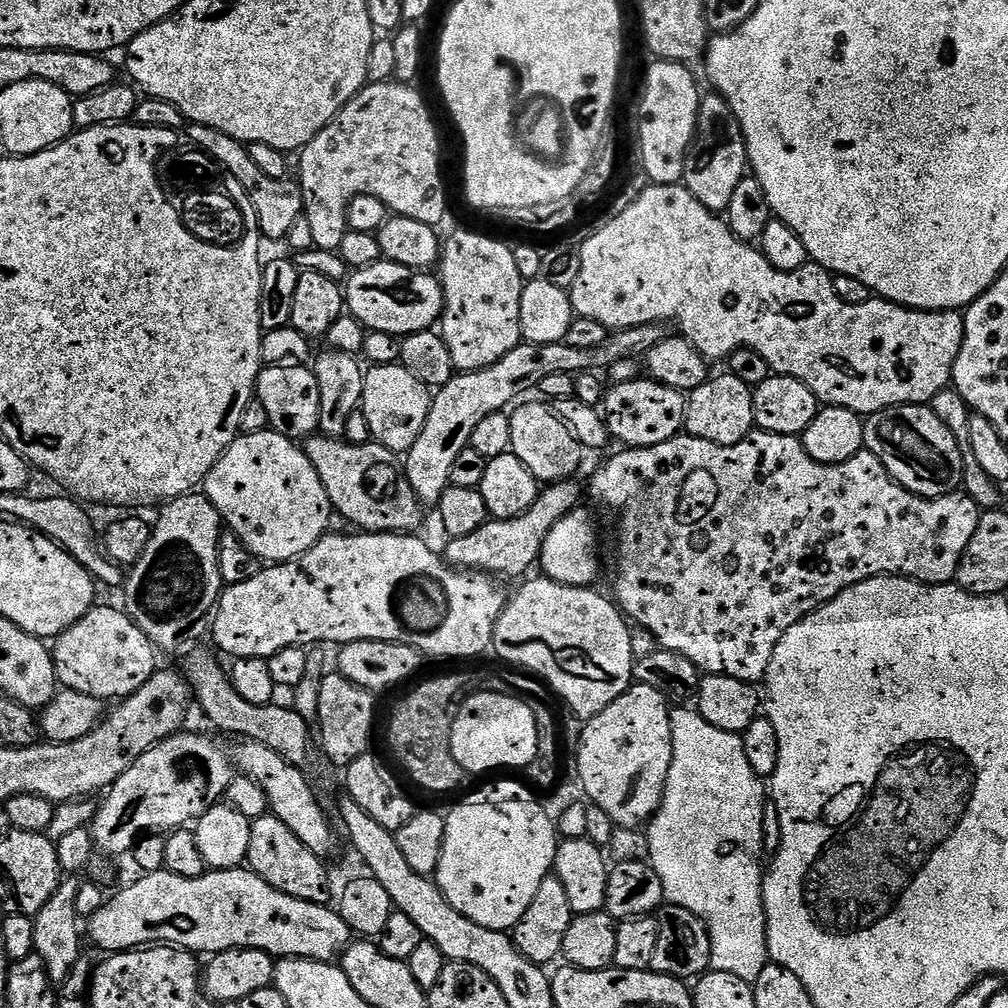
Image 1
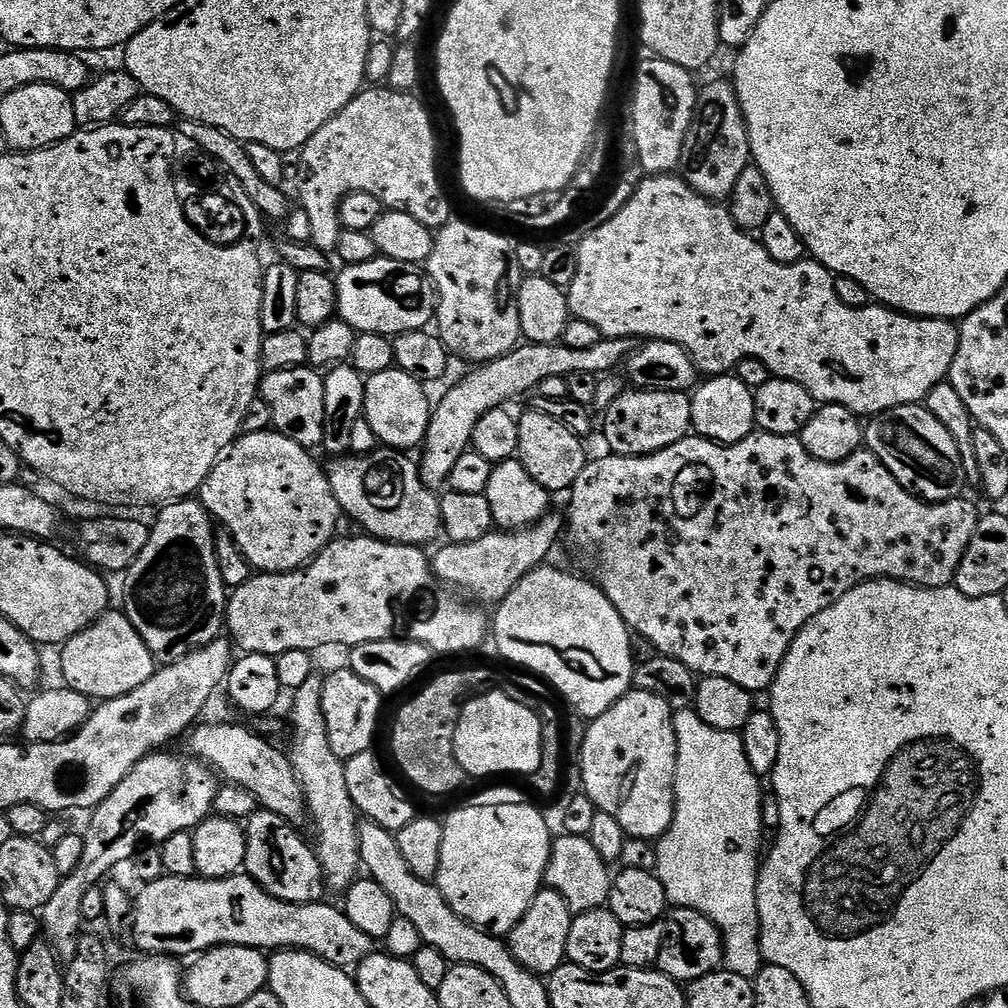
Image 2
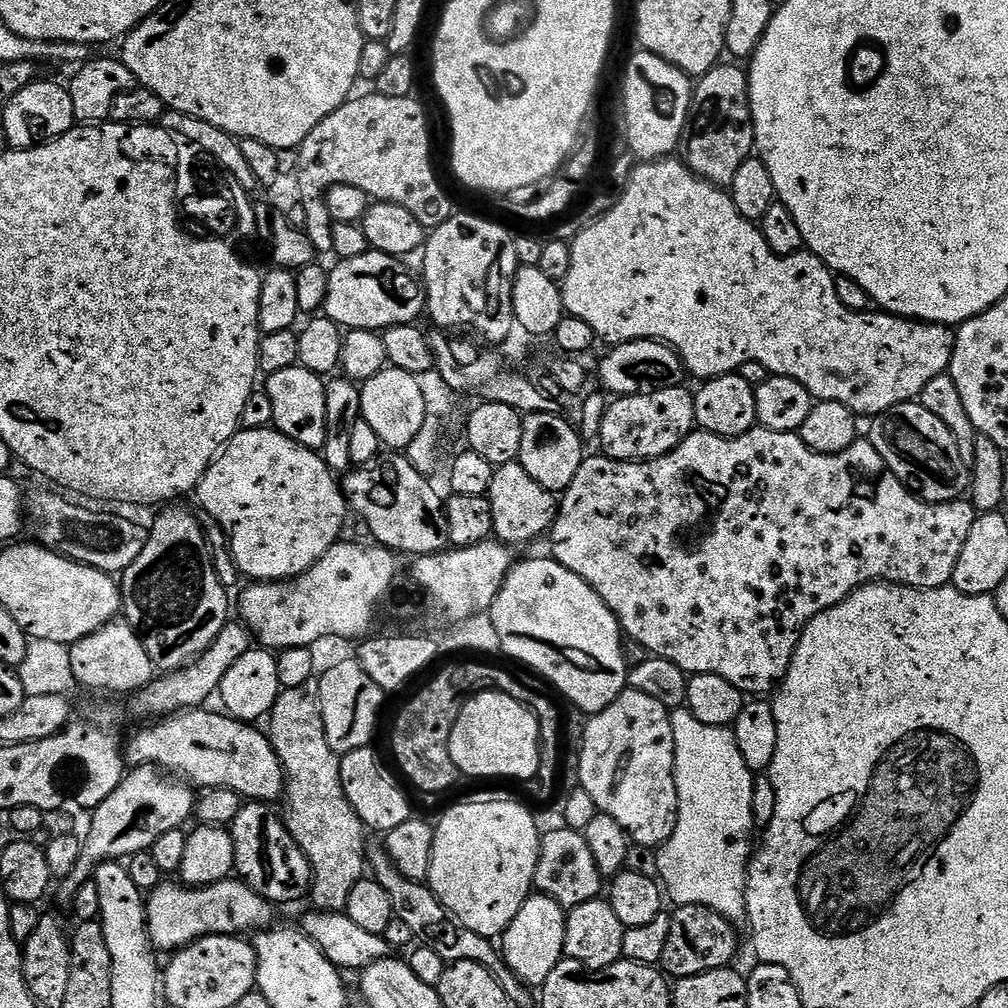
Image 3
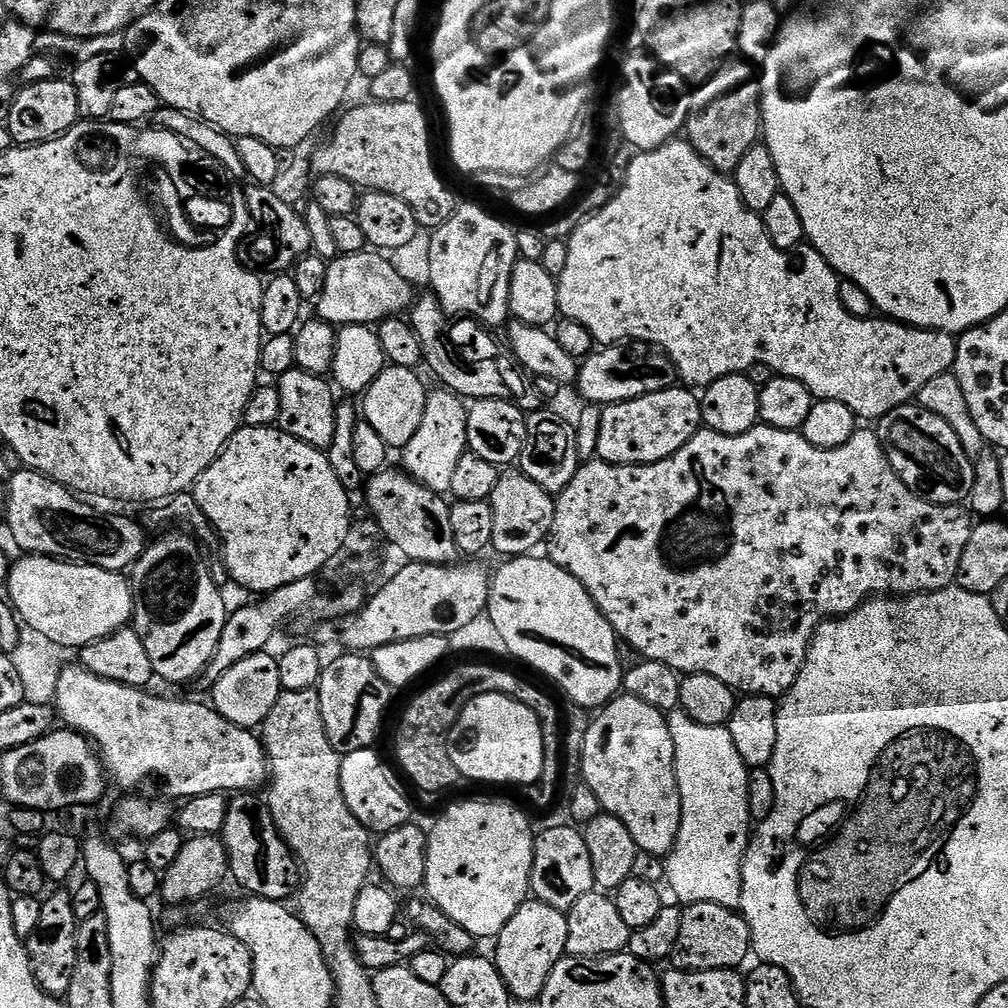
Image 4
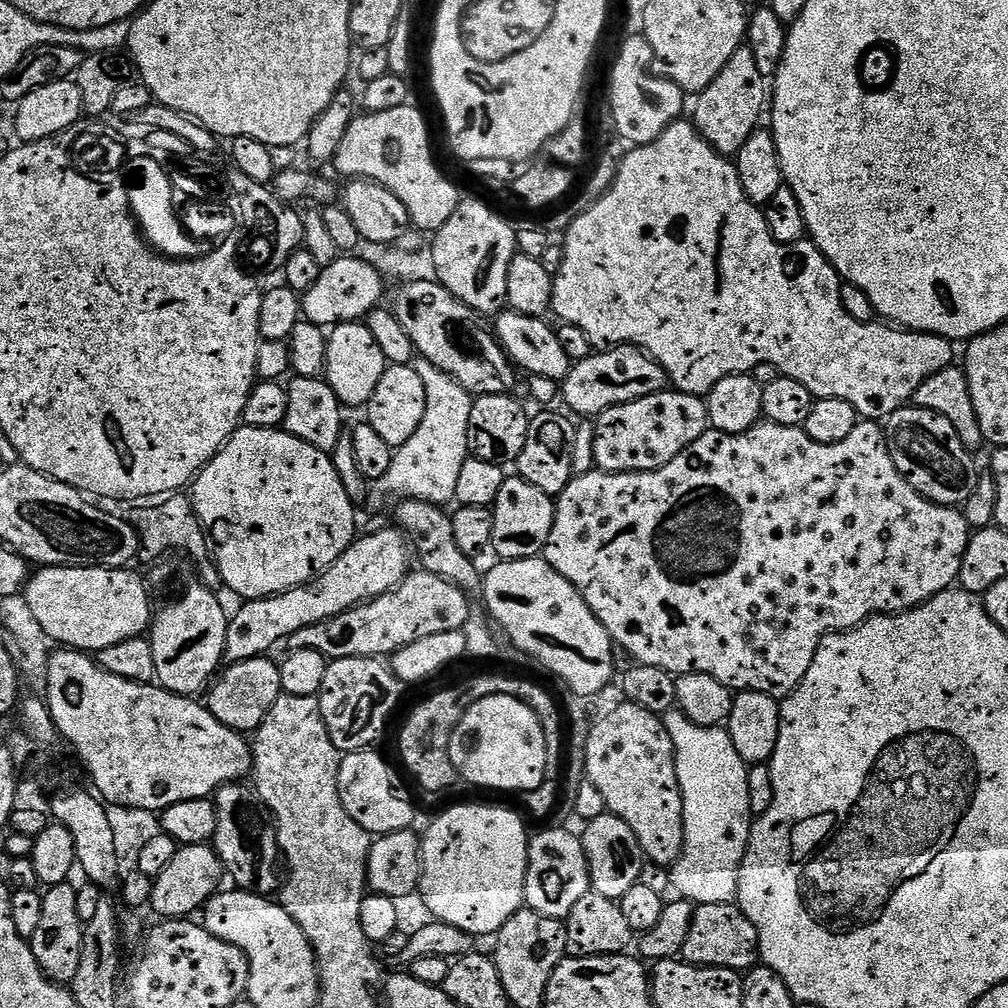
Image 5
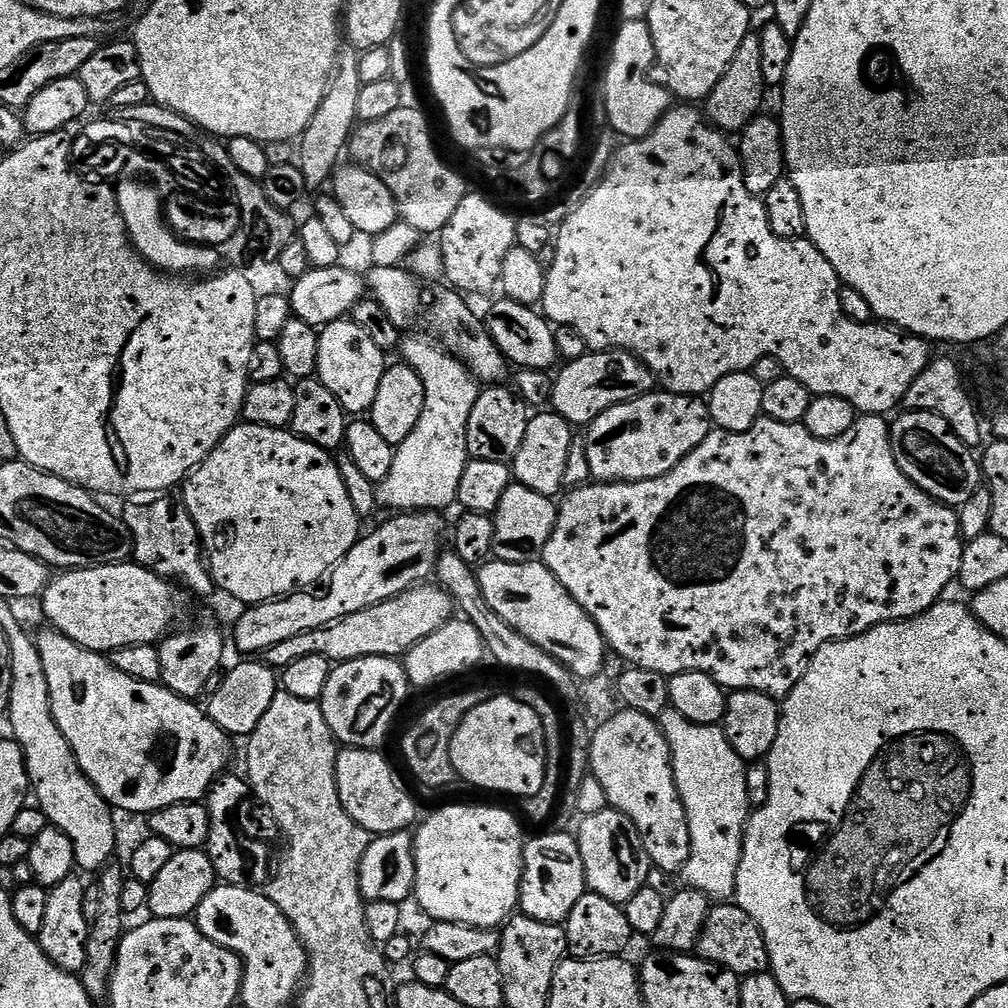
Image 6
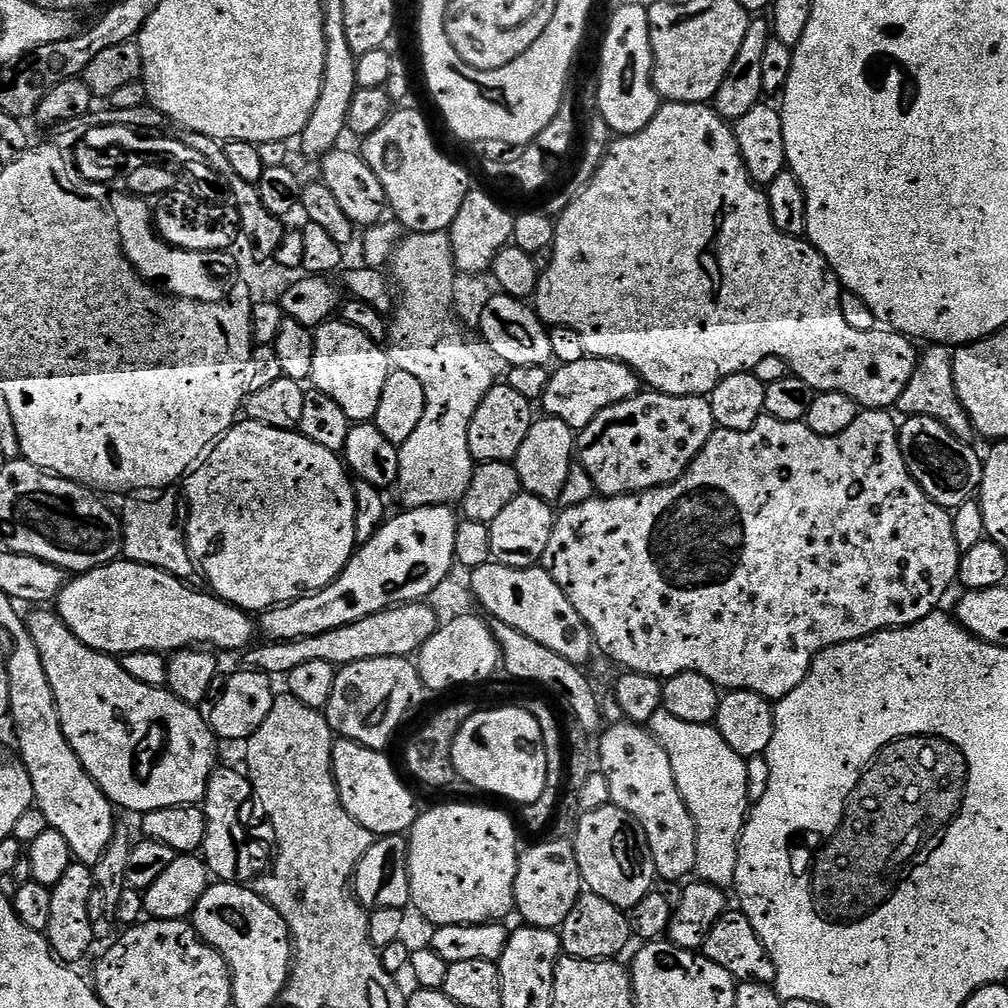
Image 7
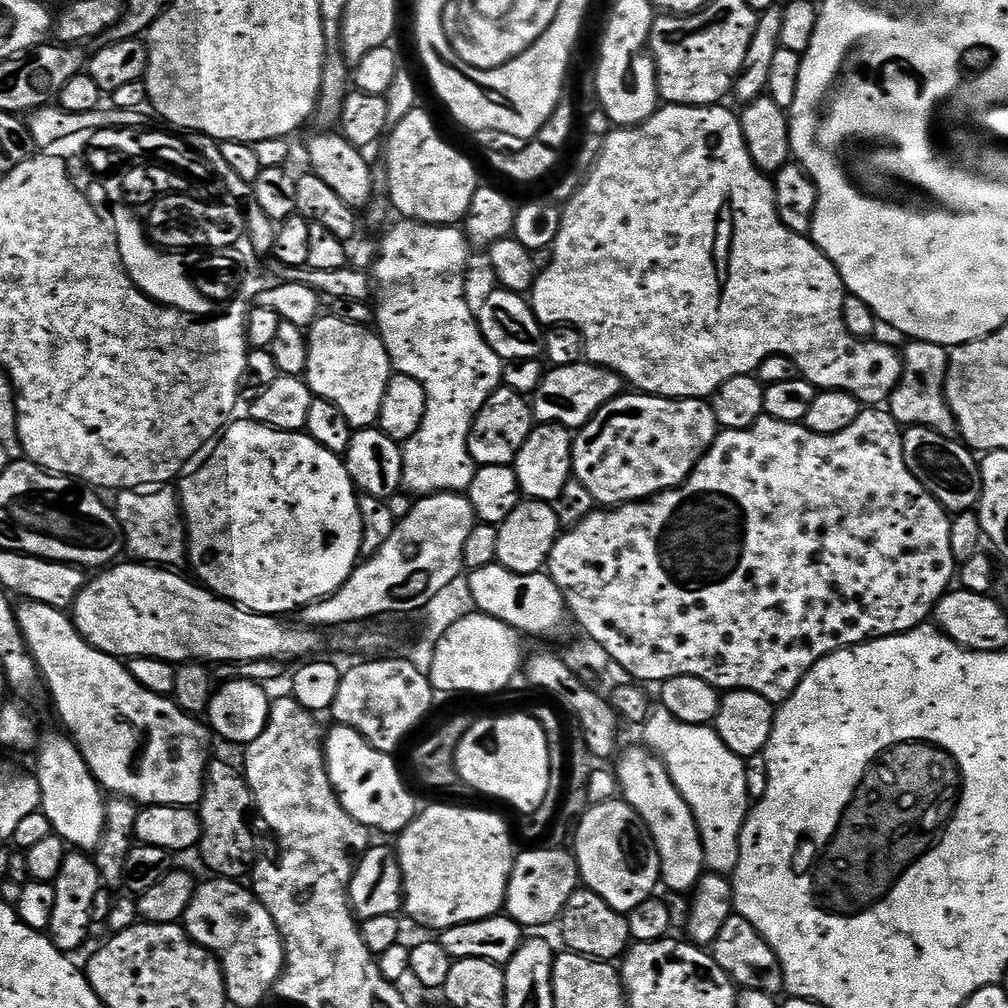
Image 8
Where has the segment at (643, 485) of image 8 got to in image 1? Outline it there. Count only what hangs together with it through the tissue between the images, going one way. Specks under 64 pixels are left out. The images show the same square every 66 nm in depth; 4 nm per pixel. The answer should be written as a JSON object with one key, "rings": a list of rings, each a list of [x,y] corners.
{"rings":[[[651,378],[611,385],[604,393],[602,419],[609,437],[624,448],[649,448],[681,435],[688,409],[685,393]]]}

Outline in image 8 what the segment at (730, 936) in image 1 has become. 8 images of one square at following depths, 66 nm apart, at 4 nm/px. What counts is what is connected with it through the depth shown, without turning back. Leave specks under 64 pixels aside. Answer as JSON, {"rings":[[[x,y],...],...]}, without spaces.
{"rings":[[[653,707],[642,725],[643,743],[651,748],[668,767],[674,786],[690,806],[702,838],[704,863],[707,871],[731,874],[738,866],[740,832],[750,811],[746,790],[745,761],[722,742],[715,727],[678,722],[670,710]]]}

